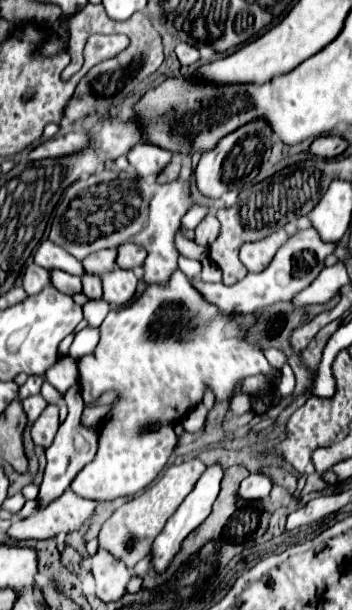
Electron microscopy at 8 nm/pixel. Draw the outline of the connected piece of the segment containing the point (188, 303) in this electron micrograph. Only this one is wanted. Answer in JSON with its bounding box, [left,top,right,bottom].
[70,269,268,501]

